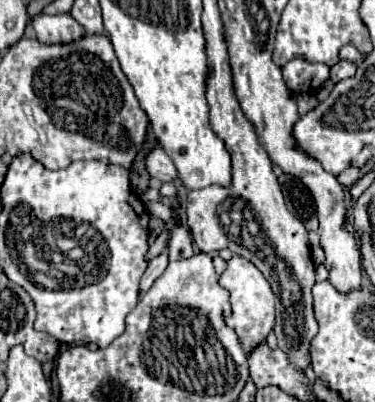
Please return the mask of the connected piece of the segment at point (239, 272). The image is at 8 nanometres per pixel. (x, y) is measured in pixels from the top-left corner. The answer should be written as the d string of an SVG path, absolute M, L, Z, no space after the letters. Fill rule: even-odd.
M234 255L228 261L226 271L220 275L220 285L224 289L228 289L228 293L230 293L232 327L234 327L244 351L250 353L256 345L260 345L266 339L266 335L274 327L274 301L276 301L276 295L272 293L272 287L266 281L266 277L262 275L262 271L256 265L252 265L248 259L244 259L242 255Z

